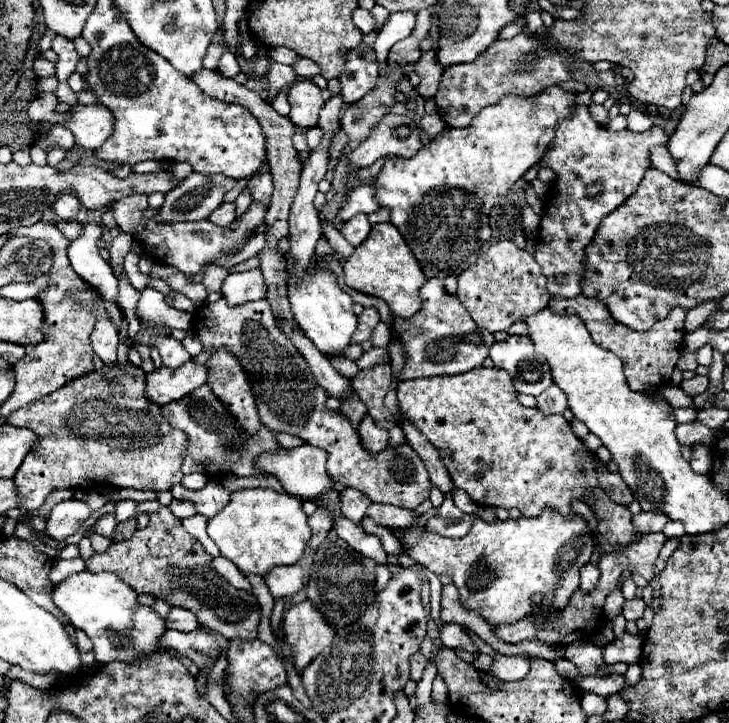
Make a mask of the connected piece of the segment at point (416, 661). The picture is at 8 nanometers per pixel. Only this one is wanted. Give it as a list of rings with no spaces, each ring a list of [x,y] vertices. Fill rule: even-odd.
[[[418,652],[418,656],[412,656],[412,680],[414,682],[420,682],[420,678],[422,678],[422,674],[424,674],[424,664],[426,664],[426,660],[424,660],[424,656]]]

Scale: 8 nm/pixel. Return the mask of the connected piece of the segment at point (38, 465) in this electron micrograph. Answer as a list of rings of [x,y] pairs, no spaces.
[[[106,364],[102,366],[100,370],[92,370],[92,372],[86,372],[74,380],[70,380],[68,384],[64,384],[62,388],[58,388],[56,392],[44,396],[44,400],[38,400],[36,404],[30,404],[28,408],[20,408],[20,412],[14,412],[8,420],[8,424],[12,426],[20,426],[20,428],[30,428],[32,432],[36,432],[36,436],[40,438],[40,444],[32,450],[32,454],[28,454],[22,462],[22,466],[18,468],[16,476],[14,476],[14,484],[20,488],[20,498],[24,500],[24,504],[20,506],[22,510],[36,510],[38,506],[42,506],[42,502],[46,500],[48,494],[52,494],[54,490],[62,490],[62,488],[88,488],[88,480],[90,482],[96,482],[96,484],[102,484],[102,486],[112,486],[112,488],[134,488],[134,490],[154,490],[154,492],[164,492],[164,490],[170,490],[174,484],[180,484],[182,480],[182,460],[184,460],[184,454],[188,450],[188,436],[174,428],[172,424],[168,424],[168,420],[164,420],[162,412],[160,412],[160,406],[158,404],[152,404],[148,398],[146,398],[146,374],[142,372],[142,368],[138,366],[132,366],[132,364],[126,364],[126,366],[120,366],[120,364]]]

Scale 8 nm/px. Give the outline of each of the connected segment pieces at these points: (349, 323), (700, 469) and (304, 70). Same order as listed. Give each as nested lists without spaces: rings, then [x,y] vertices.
[[[316,266],[316,274],[306,274],[302,280],[292,278],[288,286],[288,300],[294,314],[294,320],[302,328],[302,332],[314,342],[314,346],[326,356],[340,356],[350,346],[350,338],[356,330],[358,318],[352,310],[352,298],[340,290],[334,274],[328,272],[326,266]]]
[[[694,446],[692,448],[692,458],[690,466],[694,472],[708,476],[712,470],[712,458],[710,458],[710,448],[708,446]]]
[[[296,58],[292,68],[298,78],[314,78],[320,72],[320,68],[316,68],[316,64],[312,64],[312,60],[308,58]]]

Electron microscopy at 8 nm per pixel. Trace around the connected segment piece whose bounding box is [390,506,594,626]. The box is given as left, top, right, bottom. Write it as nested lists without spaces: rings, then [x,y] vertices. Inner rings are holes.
[[[548,506],[542,510],[540,516],[534,518],[520,516],[516,520],[508,518],[508,520],[492,520],[492,522],[476,518],[470,532],[462,538],[446,538],[436,532],[426,532],[424,528],[408,528],[408,530],[390,528],[390,532],[400,540],[400,544],[404,546],[404,550],[410,554],[414,562],[426,566],[434,574],[442,574],[442,572],[450,574],[452,582],[460,592],[462,604],[472,610],[478,610],[484,616],[484,620],[488,620],[490,626],[512,624],[526,616],[532,616],[536,608],[532,608],[530,598],[536,592],[544,594],[544,604],[542,604],[544,610],[564,608],[570,602],[570,596],[578,590],[580,568],[588,564],[594,550],[594,538],[588,534],[588,522],[580,514],[572,512],[564,516],[562,512]]]

